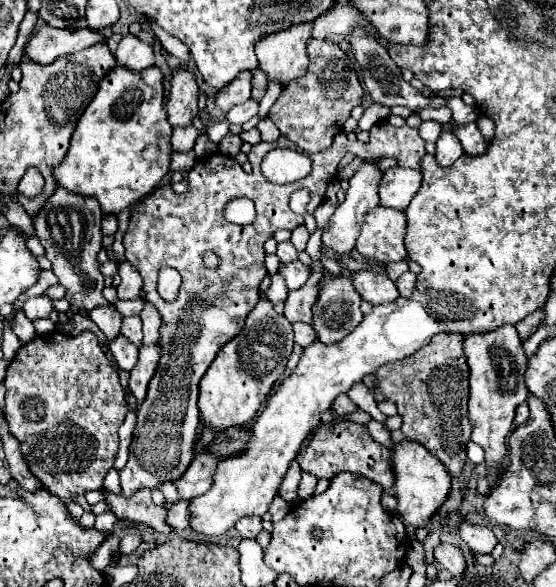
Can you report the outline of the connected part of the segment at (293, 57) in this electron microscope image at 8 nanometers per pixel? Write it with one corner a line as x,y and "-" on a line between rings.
299,24
287,32
267,36
255,46
259,70
275,80
279,86
301,78
307,72
307,40
311,38
311,24

